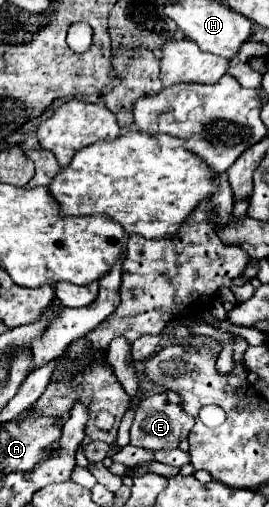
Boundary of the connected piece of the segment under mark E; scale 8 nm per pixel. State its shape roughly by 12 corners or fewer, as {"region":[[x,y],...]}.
{"region":[[166,394],[136,406],[130,444],[177,448],[194,422]]}

